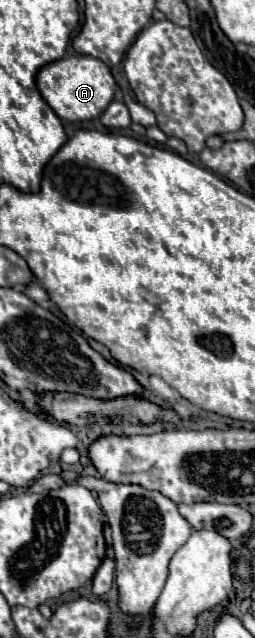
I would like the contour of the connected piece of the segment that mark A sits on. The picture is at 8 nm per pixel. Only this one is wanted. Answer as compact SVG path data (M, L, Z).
M69 56L45 64L37 74L37 88L43 100L59 118L65 118L69 122L83 122L101 116L103 108L107 108L107 104L113 100L117 82L101 60L93 56Z

